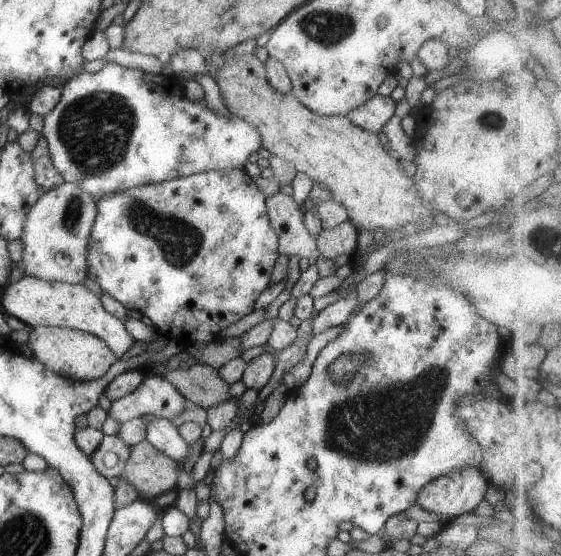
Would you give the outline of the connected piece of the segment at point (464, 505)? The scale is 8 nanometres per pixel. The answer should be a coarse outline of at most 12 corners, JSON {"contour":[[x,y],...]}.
{"contour":[[468,466],[429,481],[415,503],[449,523],[489,485]]}

